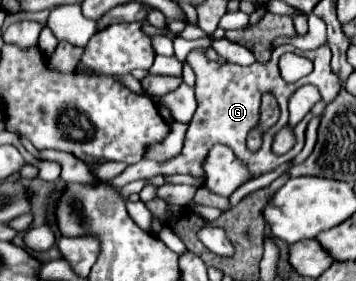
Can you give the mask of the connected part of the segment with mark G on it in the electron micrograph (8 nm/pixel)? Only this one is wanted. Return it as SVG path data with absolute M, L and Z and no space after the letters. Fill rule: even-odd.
M282 44L278 48L274 48L272 52L272 60L268 64L260 64L260 62L254 62L252 66L238 66L238 64L218 64L218 62L210 62L204 54L202 54L202 48L196 48L188 54L188 64L192 66L194 74L196 74L196 100L198 100L198 108L194 112L194 118L188 126L188 132L186 132L186 140L184 140L184 148L180 152L178 158L174 160L168 160L168 164L164 166L158 166L154 160L140 160L135 164L129 165L122 174L118 174L116 178L112 180L100 180L96 178L84 162L76 160L72 154L66 154L66 152L60 152L60 150L40 150L40 158L42 160L54 160L62 166L62 180L64 182L76 182L76 184L98 184L98 182L106 182L110 188L122 188L124 184L132 182L132 180L148 180L157 175L175 175L175 174L189 174L194 177L205 178L205 173L202 168L208 152L214 148L214 144L226 144L232 148L232 152L236 154L238 160L242 160L242 164L250 170L250 176L252 178L258 178L266 172L272 172L276 170L280 164L292 160L304 146L304 132L306 132L306 126L312 118L320 116L324 112L324 106L334 100L334 96L340 92L340 80L336 80L336 74L332 72L330 68L330 50L326 46L320 46L316 50L304 50L302 56L310 58L314 62L314 70L310 76L290 84L286 82L282 76L280 76L280 70L278 70L278 58L284 54L284 52L300 52L298 48L290 46L290 44ZM304 84L312 84L320 90L322 94L322 100L318 104L314 104L314 108L296 124L294 132L296 132L296 146L288 152L288 154L282 154L282 156L276 156L272 154L270 146L272 146L272 138L274 134L288 124L288 100L290 96ZM264 92L272 92L276 98L278 98L278 104L280 104L280 120L268 128L262 136L262 148L258 152L248 152L246 150L246 136L252 128L258 126L258 120L260 120L260 98Z

